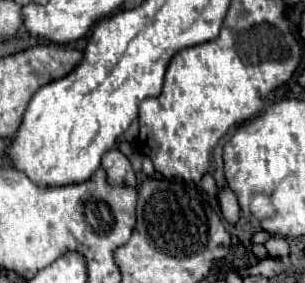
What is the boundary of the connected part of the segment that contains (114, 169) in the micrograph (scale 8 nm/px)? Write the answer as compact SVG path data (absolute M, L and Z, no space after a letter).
M119 149L107 151L101 159L101 167L107 171L107 181L111 185L135 187L135 173L131 169L131 163Z

